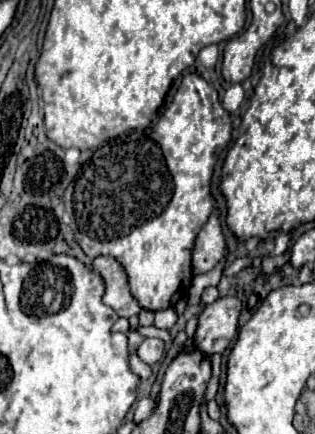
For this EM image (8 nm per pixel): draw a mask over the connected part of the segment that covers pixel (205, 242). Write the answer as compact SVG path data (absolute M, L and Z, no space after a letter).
M210 216L210 220L204 224L196 238L194 254L192 254L192 272L194 274L204 274L210 272L216 262L222 258L226 248L224 234L220 228L220 220L216 216Z

